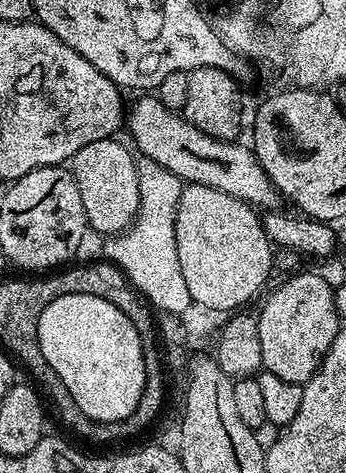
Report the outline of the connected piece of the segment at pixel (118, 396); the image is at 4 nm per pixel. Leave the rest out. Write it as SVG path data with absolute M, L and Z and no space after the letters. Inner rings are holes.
M69 293L67 296L57 297L41 313L37 337L49 370L61 377L65 389L69 389L69 397L73 397L77 409L81 409L85 417L98 423L120 423L137 409L147 380L143 360L143 335L117 306L86 293Z

